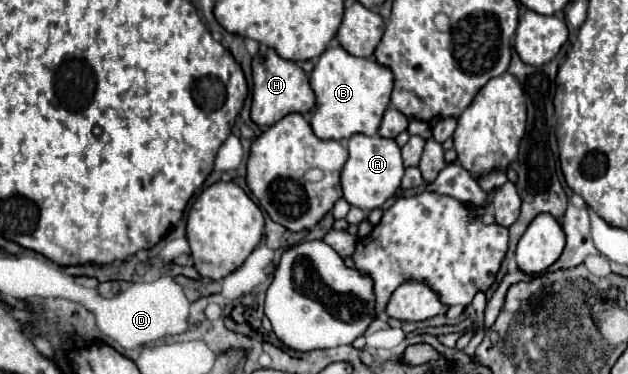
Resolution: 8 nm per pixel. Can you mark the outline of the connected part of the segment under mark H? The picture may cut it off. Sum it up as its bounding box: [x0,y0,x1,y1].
[251,44,315,126]

